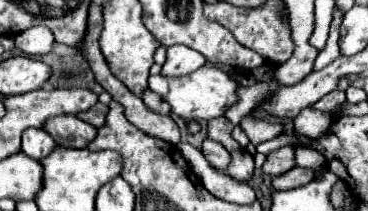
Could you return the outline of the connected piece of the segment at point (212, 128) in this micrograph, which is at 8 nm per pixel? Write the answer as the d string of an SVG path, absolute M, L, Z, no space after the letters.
M219 116L219 118L213 118L207 126L207 132L209 132L209 138L217 140L219 144L223 144L225 148L229 148L229 152L241 148L233 138L231 138L231 130L233 130L233 124L229 124L229 120L225 120L225 116Z

